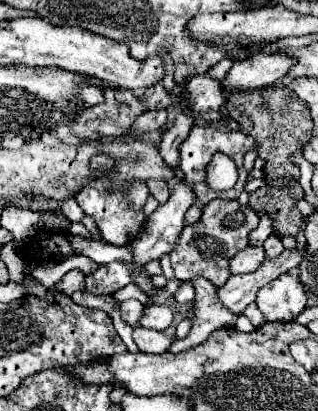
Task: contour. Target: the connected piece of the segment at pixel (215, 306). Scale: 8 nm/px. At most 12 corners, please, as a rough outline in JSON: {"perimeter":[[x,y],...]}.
{"perimeter":[[205,278],[191,280],[197,318],[185,338],[175,338],[169,352],[203,344],[219,326],[233,326],[231,314],[217,300]]}

